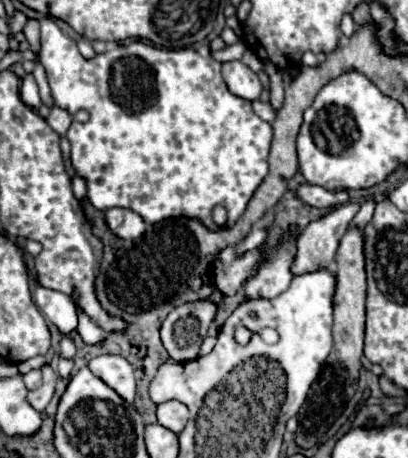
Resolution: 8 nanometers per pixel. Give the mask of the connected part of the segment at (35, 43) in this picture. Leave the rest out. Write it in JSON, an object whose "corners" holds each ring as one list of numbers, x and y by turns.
{"corners":[[28,19,28,25,24,27,24,35,32,47,34,53,40,51,40,29,38,29,38,21,36,19]]}

